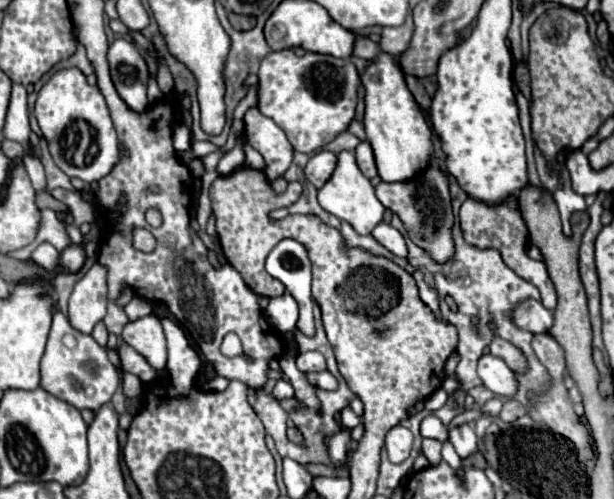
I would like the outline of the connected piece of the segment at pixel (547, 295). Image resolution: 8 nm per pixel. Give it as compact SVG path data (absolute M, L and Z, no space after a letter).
M510 195L506 197L502 203L492 205L492 203L484 203L478 199L468 197L462 207L460 207L460 223L462 223L462 233L466 237L466 241L470 241L470 245L478 245L478 247L494 247L500 251L504 263L514 269L514 273L518 273L518 277L522 277L524 281L530 281L532 285L536 285L540 289L542 295L542 303L548 309L556 307L556 289L548 277L546 265L542 261L534 261L528 257L526 253L526 245L528 245L528 227L522 219L522 213L518 209L518 197Z

